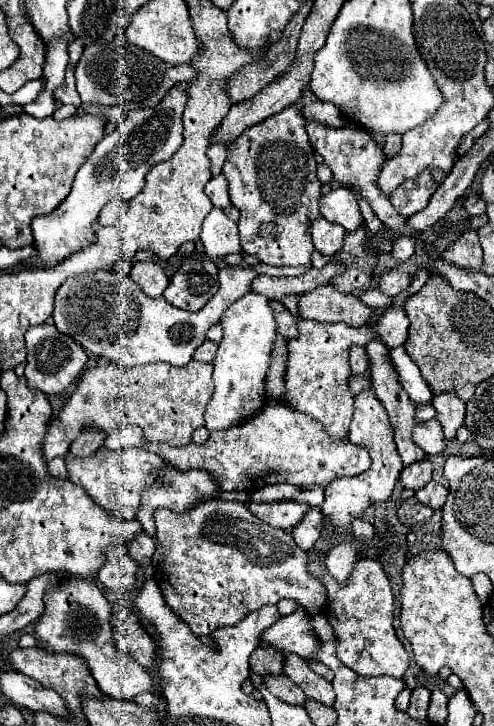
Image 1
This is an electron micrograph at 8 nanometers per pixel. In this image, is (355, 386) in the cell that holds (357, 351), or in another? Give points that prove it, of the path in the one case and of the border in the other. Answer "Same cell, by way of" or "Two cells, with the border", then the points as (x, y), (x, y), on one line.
Two cells, with the border (351, 373), (356, 373), (357, 375), (365, 374), (367, 372), (367, 367), (370, 366)

